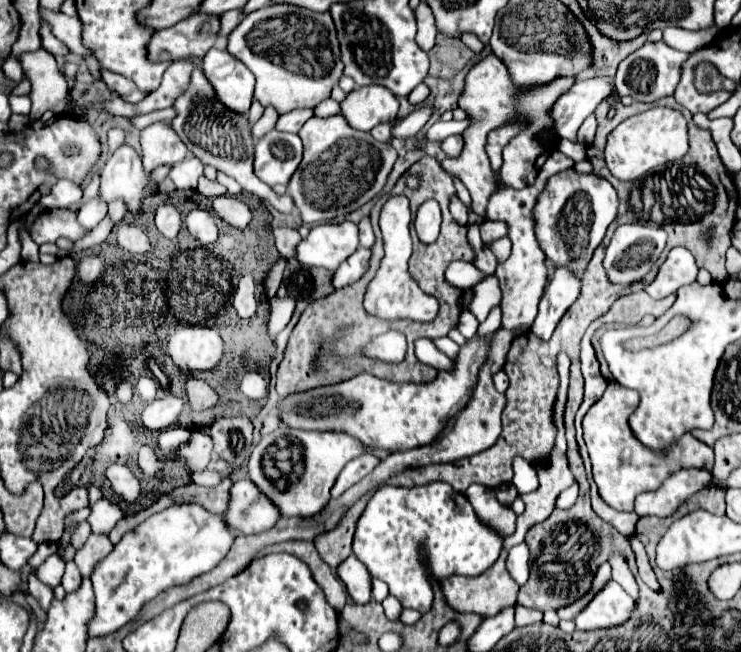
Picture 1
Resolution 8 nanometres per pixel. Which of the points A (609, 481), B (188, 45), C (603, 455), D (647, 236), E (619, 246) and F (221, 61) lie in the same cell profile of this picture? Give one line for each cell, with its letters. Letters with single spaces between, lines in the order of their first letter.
A C
B
D E
F

